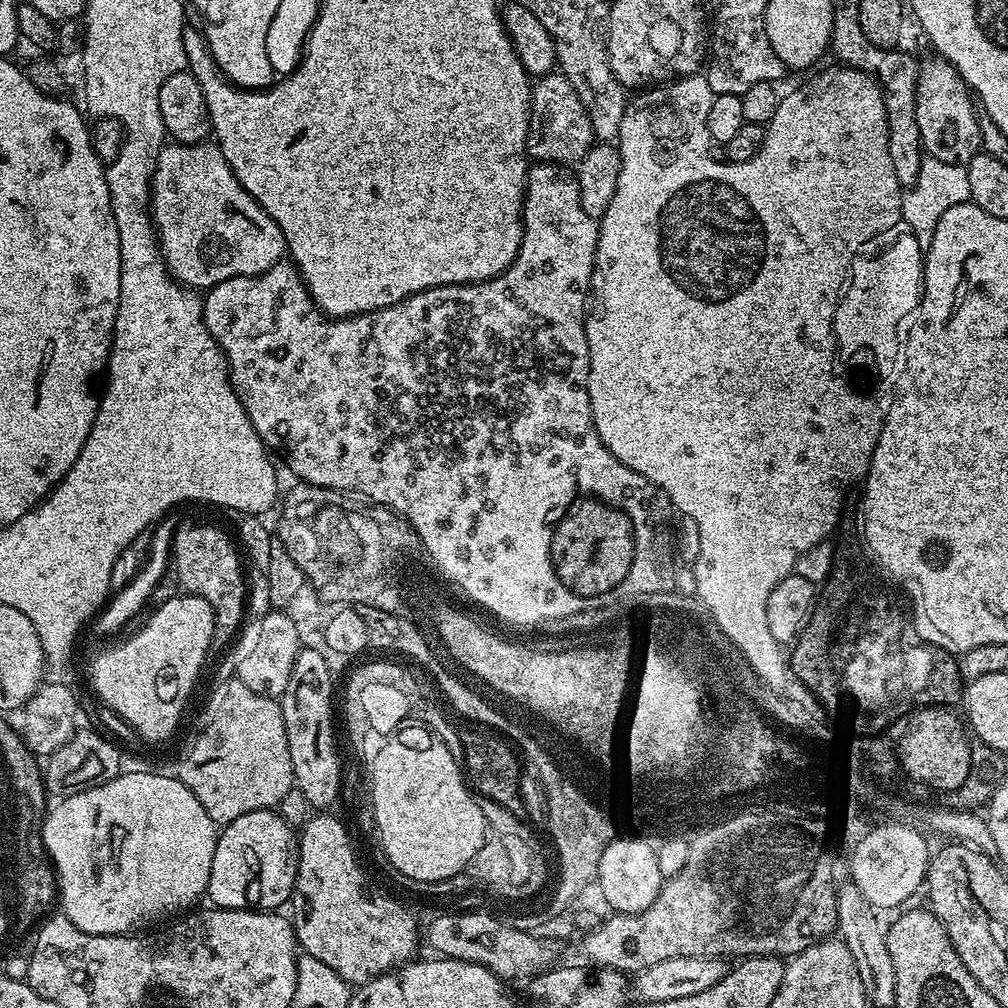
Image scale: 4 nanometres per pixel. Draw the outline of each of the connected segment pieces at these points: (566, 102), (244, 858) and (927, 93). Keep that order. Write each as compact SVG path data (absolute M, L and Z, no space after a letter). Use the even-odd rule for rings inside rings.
M559 71L539 77L532 86L532 113L528 123L528 155L545 164L575 165L592 148L594 137L586 106Z
M263 808L219 829L214 846L214 862L210 866L207 899L218 908L247 908L249 910L280 910L291 901L296 891L296 856L294 855L294 828L280 816L279 811Z
M932 54L925 64L923 61L919 65L919 69L916 79L916 128L920 131L923 151L942 162L967 166L982 148L976 117L978 108L973 93L956 67L939 54Z

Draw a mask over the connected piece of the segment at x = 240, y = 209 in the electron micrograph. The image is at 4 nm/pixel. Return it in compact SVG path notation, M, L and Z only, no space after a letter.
M215 142L165 143L152 172L150 211L168 271L185 288L207 290L226 278L257 276L285 259L282 230L238 182Z

